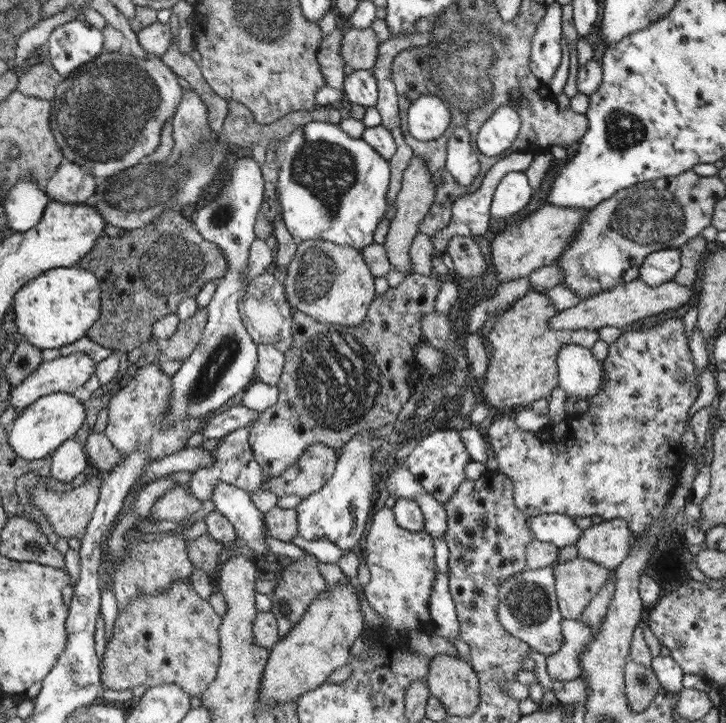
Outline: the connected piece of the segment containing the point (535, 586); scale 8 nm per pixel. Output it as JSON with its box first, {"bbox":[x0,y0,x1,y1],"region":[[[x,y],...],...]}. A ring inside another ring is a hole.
{"bbox":[497,566,561,658],"region":[[[553,566],[529,570],[509,576],[499,584],[497,592],[497,622],[499,626],[509,632],[513,638],[521,640],[523,644],[529,644],[529,648],[535,648],[537,652],[545,654],[545,658],[553,656],[559,650],[559,634],[561,634],[561,614],[559,604],[555,598],[555,574]]]}

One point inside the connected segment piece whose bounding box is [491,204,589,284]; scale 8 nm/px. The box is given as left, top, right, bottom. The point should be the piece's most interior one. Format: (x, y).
(542, 237)

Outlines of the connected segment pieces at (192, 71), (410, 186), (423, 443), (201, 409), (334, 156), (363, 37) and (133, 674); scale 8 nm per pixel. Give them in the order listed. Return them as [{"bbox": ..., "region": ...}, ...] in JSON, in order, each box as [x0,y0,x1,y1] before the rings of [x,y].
[{"bbox":[159,44,229,134],"region":[[[171,44],[167,48],[167,52],[163,56],[159,56],[159,60],[175,74],[175,76],[181,76],[187,80],[187,84],[191,86],[191,90],[195,90],[197,94],[201,94],[201,98],[205,100],[205,106],[209,108],[209,126],[213,132],[221,134],[223,130],[223,122],[225,122],[225,116],[229,112],[229,102],[221,96],[217,96],[211,86],[203,80],[203,74],[201,74],[201,68],[199,64],[195,64],[187,54],[181,54],[177,50],[175,44]]]},{"bbox":[383,154,435,272],"region":[[[413,154],[411,160],[409,160],[409,166],[405,168],[405,172],[401,176],[401,190],[399,190],[399,194],[395,198],[397,214],[389,224],[389,232],[387,232],[385,244],[383,244],[385,250],[387,250],[387,258],[391,262],[391,270],[397,268],[397,272],[403,272],[403,270],[411,268],[411,264],[409,264],[409,248],[413,244],[413,238],[419,234],[419,224],[427,216],[433,200],[435,200],[435,180],[433,180],[425,160]]]},{"bbox":[405,428,471,504],"region":[[[439,428],[429,432],[425,438],[421,438],[415,448],[405,456],[405,468],[419,480],[423,490],[437,502],[447,504],[455,492],[459,490],[461,482],[467,480],[465,466],[471,464],[471,458],[463,446],[461,432],[449,430],[449,428]]]},{"bbox":[169,154,263,420],"region":[[[249,154],[243,158],[237,158],[229,182],[223,182],[223,186],[213,184],[211,192],[221,192],[213,194],[211,198],[215,202],[205,202],[197,214],[197,230],[201,236],[209,242],[215,242],[221,252],[225,252],[229,260],[227,274],[223,280],[217,280],[217,294],[213,294],[213,300],[205,306],[207,308],[207,324],[203,330],[203,338],[195,346],[193,354],[181,364],[177,374],[173,374],[173,398],[169,400],[169,420],[177,420],[181,416],[207,416],[207,412],[219,408],[241,392],[249,378],[253,376],[253,368],[257,354],[255,354],[255,344],[249,340],[249,332],[245,332],[243,316],[239,314],[239,302],[245,296],[245,284],[241,284],[241,276],[247,268],[247,248],[253,238],[253,222],[257,214],[257,206],[261,204],[261,194],[263,194],[263,180],[259,176],[257,164],[251,160]]]},{"bbox":[277,122,391,250],"region":[[[309,122],[299,130],[291,132],[285,142],[285,150],[281,150],[281,168],[277,176],[277,192],[279,192],[279,208],[283,226],[291,232],[295,242],[303,240],[329,240],[335,244],[347,244],[357,250],[373,246],[373,234],[377,224],[385,218],[387,210],[387,190],[391,182],[391,168],[385,158],[377,154],[377,150],[369,148],[363,140],[349,138],[339,124],[327,122]]]},{"bbox":[341,28,379,70],"region":[[[349,28],[341,40],[341,58],[353,70],[371,70],[377,62],[379,46],[371,28]]]},{"bbox":[101,580,221,698],"region":[[[175,580],[169,592],[159,596],[145,596],[129,602],[125,614],[115,618],[113,636],[105,648],[101,662],[101,686],[119,690],[133,690],[137,686],[153,688],[175,684],[179,690],[189,694],[191,698],[201,696],[207,686],[215,680],[217,670],[221,666],[221,618],[213,612],[207,600],[201,600],[193,588],[187,586],[185,580]]]}]

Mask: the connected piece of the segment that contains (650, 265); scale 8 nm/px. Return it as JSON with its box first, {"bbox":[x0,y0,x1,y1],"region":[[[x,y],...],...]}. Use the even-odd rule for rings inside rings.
{"bbox":[639,248,681,288],"region":[[[663,248],[653,254],[649,254],[641,268],[639,268],[639,280],[643,284],[649,284],[649,288],[665,286],[665,282],[673,282],[681,270],[681,250],[679,248]]]}

